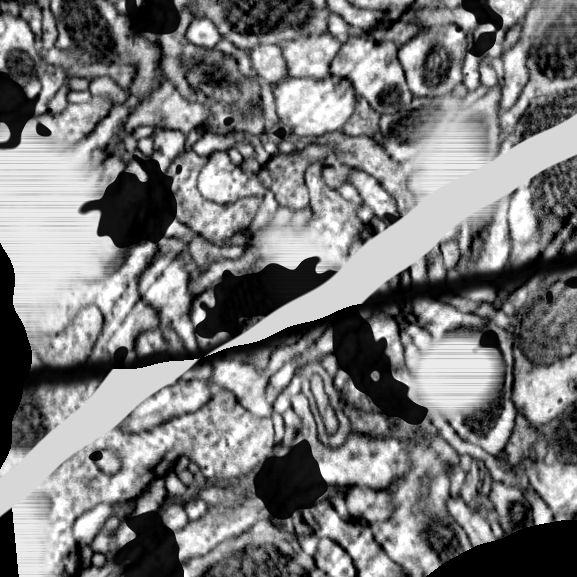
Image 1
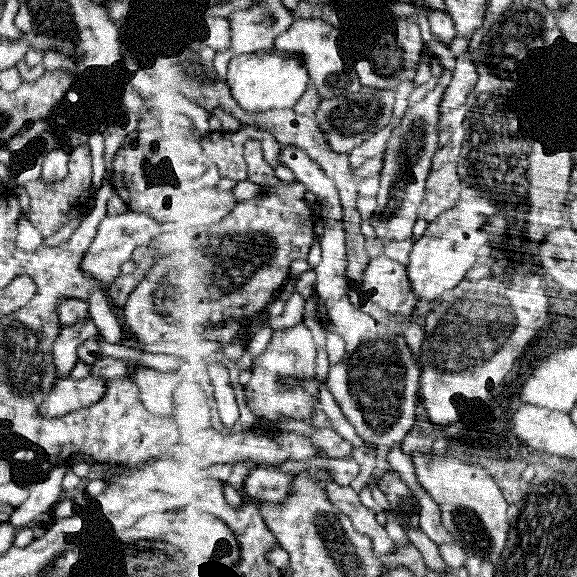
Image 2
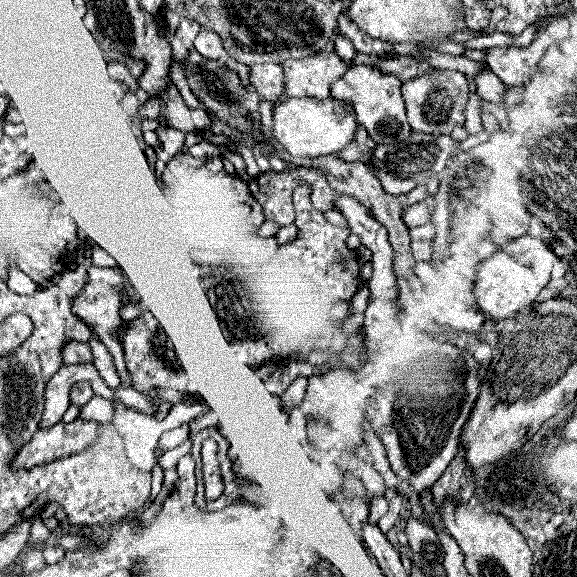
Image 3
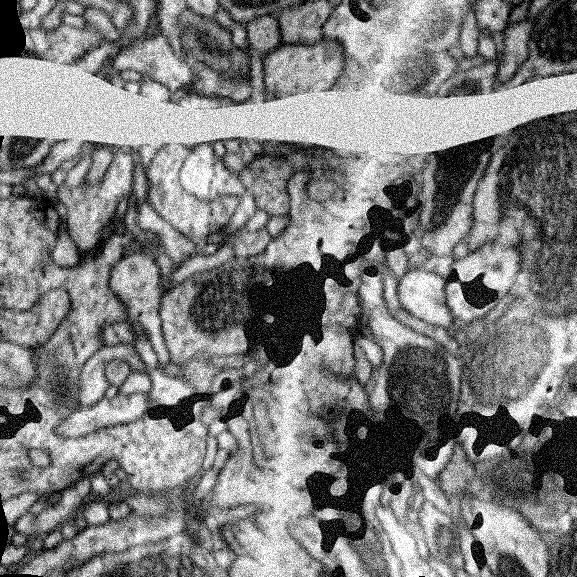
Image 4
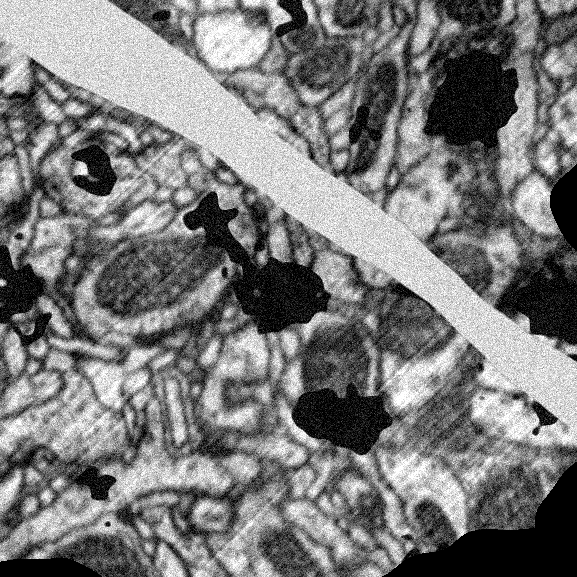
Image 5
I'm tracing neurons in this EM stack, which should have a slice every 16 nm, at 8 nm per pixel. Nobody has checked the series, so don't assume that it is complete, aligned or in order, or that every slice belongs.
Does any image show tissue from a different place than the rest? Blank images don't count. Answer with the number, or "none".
none

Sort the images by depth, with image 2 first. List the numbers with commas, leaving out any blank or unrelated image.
2, 5, 3, 1, 4

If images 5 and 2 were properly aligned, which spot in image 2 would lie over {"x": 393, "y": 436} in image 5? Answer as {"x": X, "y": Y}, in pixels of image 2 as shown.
{"x": 431, "y": 447}

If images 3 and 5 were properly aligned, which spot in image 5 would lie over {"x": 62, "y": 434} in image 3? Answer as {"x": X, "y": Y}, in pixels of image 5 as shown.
{"x": 29, "y": 385}

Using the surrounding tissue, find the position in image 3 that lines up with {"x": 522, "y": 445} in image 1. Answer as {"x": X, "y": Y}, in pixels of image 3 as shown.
{"x": 449, "y": 487}

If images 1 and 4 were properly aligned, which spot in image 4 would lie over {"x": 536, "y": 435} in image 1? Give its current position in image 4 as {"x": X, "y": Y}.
{"x": 473, "y": 470}

